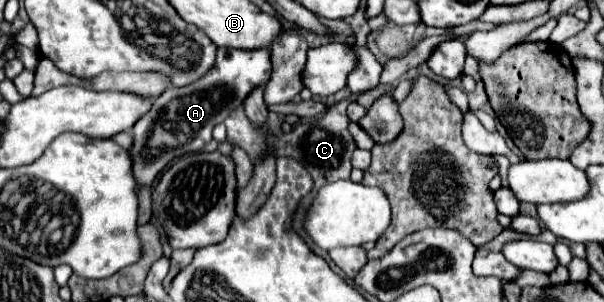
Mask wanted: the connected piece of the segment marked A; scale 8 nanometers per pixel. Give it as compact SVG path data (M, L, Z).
M219 47L215 67L209 71L209 75L181 89L179 87L165 89L155 99L151 111L143 115L133 127L135 145L131 149L131 159L133 175L139 187L145 185L151 187L159 171L169 161L187 153L189 143L193 143L193 153L199 153L211 141L213 127L217 123L223 123L231 111L241 107L253 89L263 87L269 81L269 75L271 75L271 51L267 47L265 51L237 51Z

